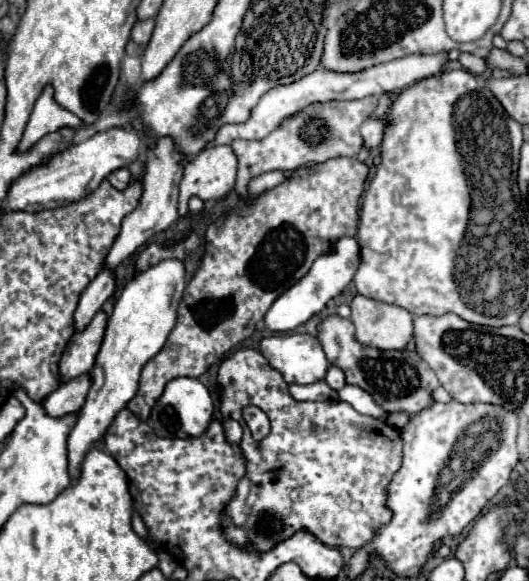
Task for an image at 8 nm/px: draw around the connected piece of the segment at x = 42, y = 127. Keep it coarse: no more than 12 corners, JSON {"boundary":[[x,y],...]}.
{"boundary":[[45,87],[29,117],[19,151],[61,127],[85,127]]}

